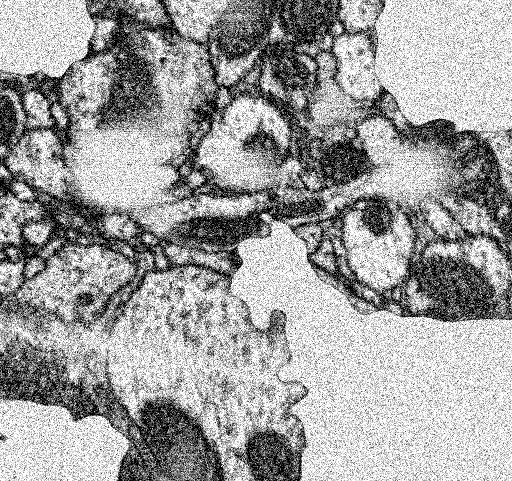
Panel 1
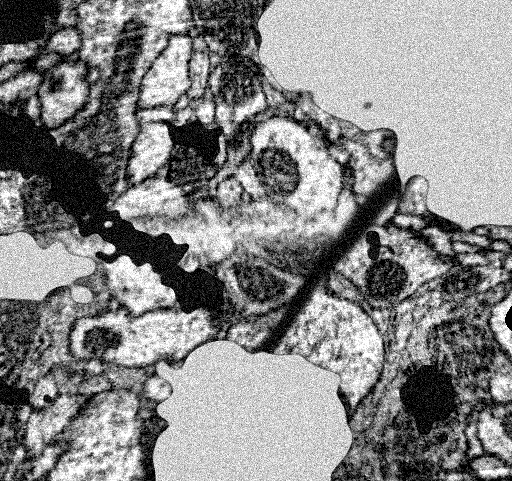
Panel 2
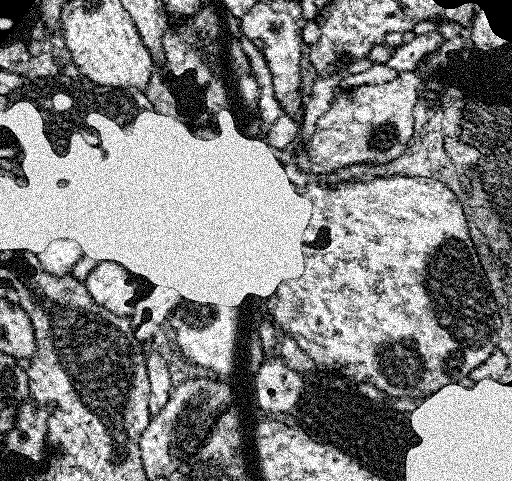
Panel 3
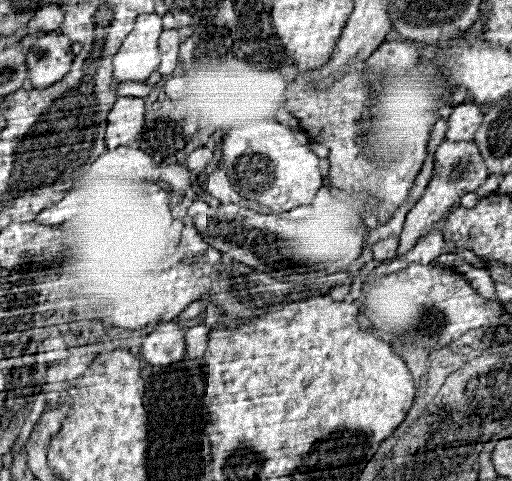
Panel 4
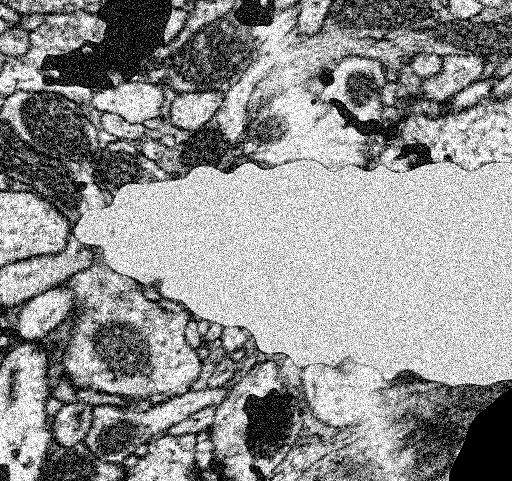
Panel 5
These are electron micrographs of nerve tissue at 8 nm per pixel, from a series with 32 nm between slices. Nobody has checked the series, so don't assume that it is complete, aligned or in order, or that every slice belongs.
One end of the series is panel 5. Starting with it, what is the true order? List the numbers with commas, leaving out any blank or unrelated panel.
5, 2, 4, 3, 1

